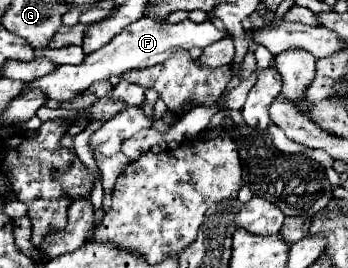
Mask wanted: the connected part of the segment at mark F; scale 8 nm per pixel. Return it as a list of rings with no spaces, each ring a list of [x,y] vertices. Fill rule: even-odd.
[[[143,16],[135,22],[131,22],[127,28],[123,28],[109,44],[105,44],[103,48],[91,52],[83,64],[71,66],[71,64],[61,64],[57,66],[53,72],[45,74],[43,78],[25,82],[21,94],[33,92],[33,90],[41,90],[47,98],[51,100],[71,100],[73,96],[85,92],[91,84],[101,82],[101,80],[111,80],[113,76],[123,78],[125,72],[135,70],[135,68],[147,68],[147,66],[155,66],[159,62],[165,62],[171,54],[175,54],[179,48],[183,50],[191,50],[195,46],[205,48],[213,42],[217,42],[223,36],[231,36],[227,34],[227,30],[217,30],[209,20],[203,24],[195,24],[189,18],[179,22],[179,24],[167,24],[167,22],[157,22],[149,16]]]

